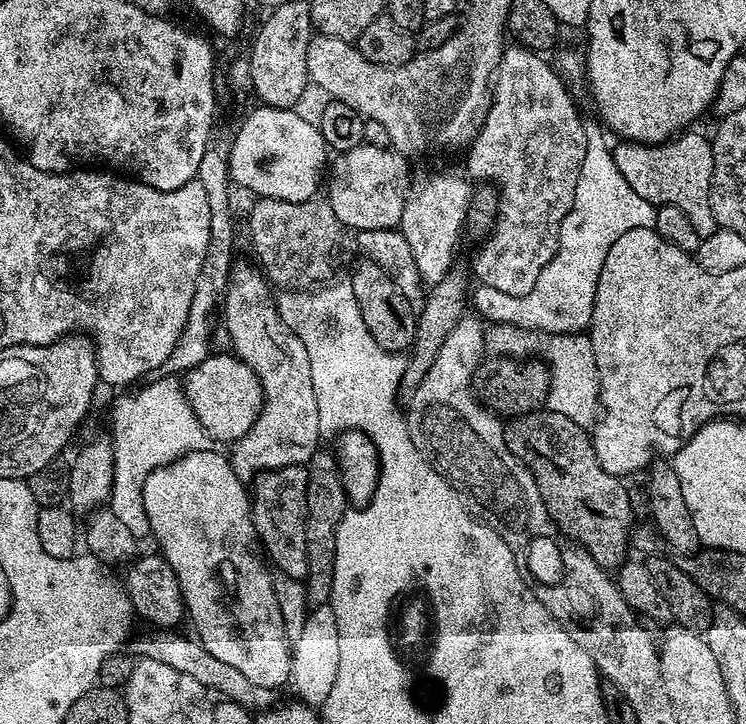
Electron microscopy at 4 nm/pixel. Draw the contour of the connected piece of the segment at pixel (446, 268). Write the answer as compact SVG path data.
M436 172L426 177L424 184L417 188L415 185L410 198L405 199L398 229L410 246L414 264L425 285L436 284L454 268L452 259L456 256L460 227L465 227L473 193L473 186L468 185L458 173Z

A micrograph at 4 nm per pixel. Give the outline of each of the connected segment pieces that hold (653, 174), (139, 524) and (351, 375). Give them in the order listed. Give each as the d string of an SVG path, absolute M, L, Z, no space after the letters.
M685 130L672 137L671 140L663 140L660 144L638 144L635 142L620 142L612 148L612 157L626 182L630 182L630 190L638 194L638 198L646 198L646 202L654 205L669 204L678 206L694 230L698 230L701 238L715 232L718 225L714 214L710 210L710 186L712 185L712 171L714 170L714 158L712 157L712 142L706 135L700 132Z
M172 376L156 379L149 379L140 386L145 388L137 387L133 396L120 396L112 404L110 441L114 474L112 495L106 504L138 542L147 541L152 535L144 505L144 483L148 475L156 468L165 468L191 452L201 452L214 444L204 432L202 422L198 422L184 393L183 383Z
M340 278L317 287L316 300L311 300L308 294L301 294L296 290L284 290L279 293L280 296L275 297L275 303L285 326L302 340L309 355L321 433L339 434L355 430L364 432L375 442L378 438L378 426L385 419L383 408L388 392L384 387L387 386L388 379L392 379L392 382L399 381L404 372L405 357L399 352L388 352L374 340L359 313L354 292L351 288L344 288L347 281Z

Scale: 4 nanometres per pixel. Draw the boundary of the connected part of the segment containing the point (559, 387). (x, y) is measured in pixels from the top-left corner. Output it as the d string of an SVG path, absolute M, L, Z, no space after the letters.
M493 324L487 329L486 344L498 356L528 358L539 354L546 361L552 376L550 408L572 418L584 429L591 429L595 425L600 408L600 383L596 374L594 350L587 335L550 336L546 332L531 332L529 328L515 328L513 324Z

